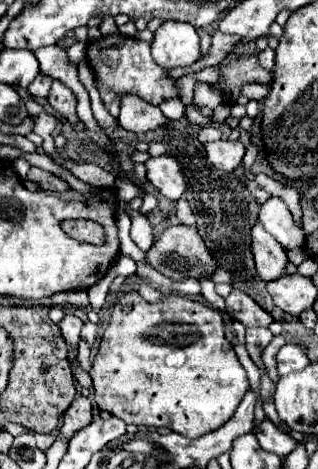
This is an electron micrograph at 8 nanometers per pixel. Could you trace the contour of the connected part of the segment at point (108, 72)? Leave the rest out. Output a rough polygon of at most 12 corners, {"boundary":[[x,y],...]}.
{"boundary":[[120,34],[88,42],[106,108],[136,94],[160,106],[178,88],[150,42]]}

